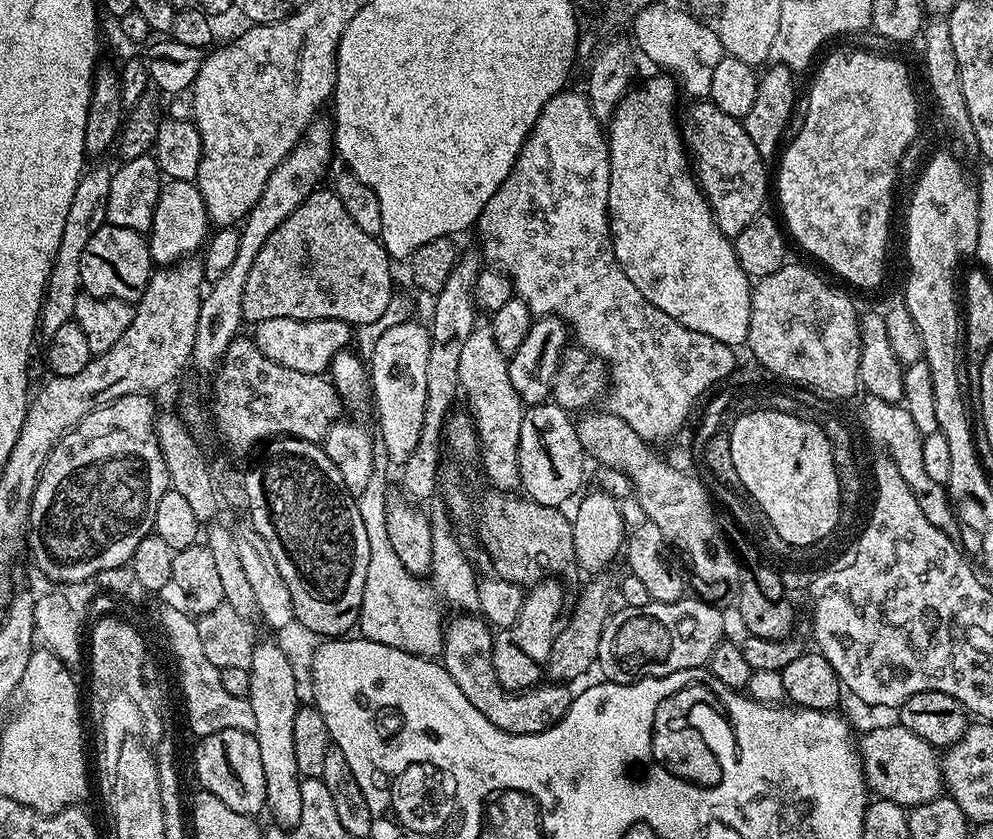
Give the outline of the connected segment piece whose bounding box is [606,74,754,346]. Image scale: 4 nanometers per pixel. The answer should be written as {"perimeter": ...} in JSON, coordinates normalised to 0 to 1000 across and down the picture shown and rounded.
{"perimeter":[[[673,88],[663,89],[665,91],[655,92],[646,105],[644,103],[637,104],[624,118],[623,124],[620,125],[620,135],[616,137],[616,142],[610,153],[612,187],[614,188],[612,255],[616,269],[618,303],[626,317],[630,331],[634,331],[634,336],[638,336],[638,341],[642,341],[642,346],[647,346],[647,350],[652,358],[659,365],[663,365],[663,369],[667,369],[667,374],[675,374],[675,379],[679,379],[679,384],[691,389],[703,398],[715,398],[715,403],[723,403],[723,408],[728,410],[748,411],[752,406],[753,395],[755,393],[755,360],[757,359],[759,338],[755,330],[749,325],[747,317],[743,312],[743,303],[738,287],[721,268],[717,248],[713,244],[709,229],[701,217],[689,164],[686,154],[683,151],[683,138],[677,135],[677,128],[681,124],[681,105],[683,110],[682,97]]]}

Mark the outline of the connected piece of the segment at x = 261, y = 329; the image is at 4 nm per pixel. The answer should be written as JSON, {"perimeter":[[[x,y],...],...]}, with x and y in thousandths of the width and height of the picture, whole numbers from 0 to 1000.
{"perimeter":[[[272,379],[257,387],[258,416],[268,427],[300,441],[304,446],[321,448],[329,445],[338,423],[347,418],[354,405],[355,387],[347,381],[297,381],[296,379]]]}

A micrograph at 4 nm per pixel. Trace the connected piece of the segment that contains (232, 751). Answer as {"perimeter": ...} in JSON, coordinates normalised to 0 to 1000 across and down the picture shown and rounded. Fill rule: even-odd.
{"perimeter":[[[220,870],[218,875],[204,878],[198,887],[201,887],[197,892],[197,925],[201,928],[200,938],[204,943],[216,946],[216,951],[224,951],[224,956],[228,956],[228,961],[232,961],[232,965],[240,965],[240,970],[248,970],[255,975],[261,974],[261,968],[267,967],[270,952],[268,951],[268,923],[264,923],[264,903],[260,899],[260,884],[257,877],[253,872],[245,872],[244,870]]]}

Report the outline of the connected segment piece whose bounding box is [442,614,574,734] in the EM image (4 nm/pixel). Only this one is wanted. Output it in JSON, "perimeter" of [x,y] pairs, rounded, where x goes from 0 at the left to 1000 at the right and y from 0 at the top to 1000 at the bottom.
{"perimeter":[[[459,732],[455,740],[447,744],[445,790],[461,822],[510,875],[538,875],[562,862],[574,846],[577,821],[571,814],[545,813],[523,827],[513,827],[502,813],[495,793],[496,750],[490,739],[475,733],[479,732]]]}

